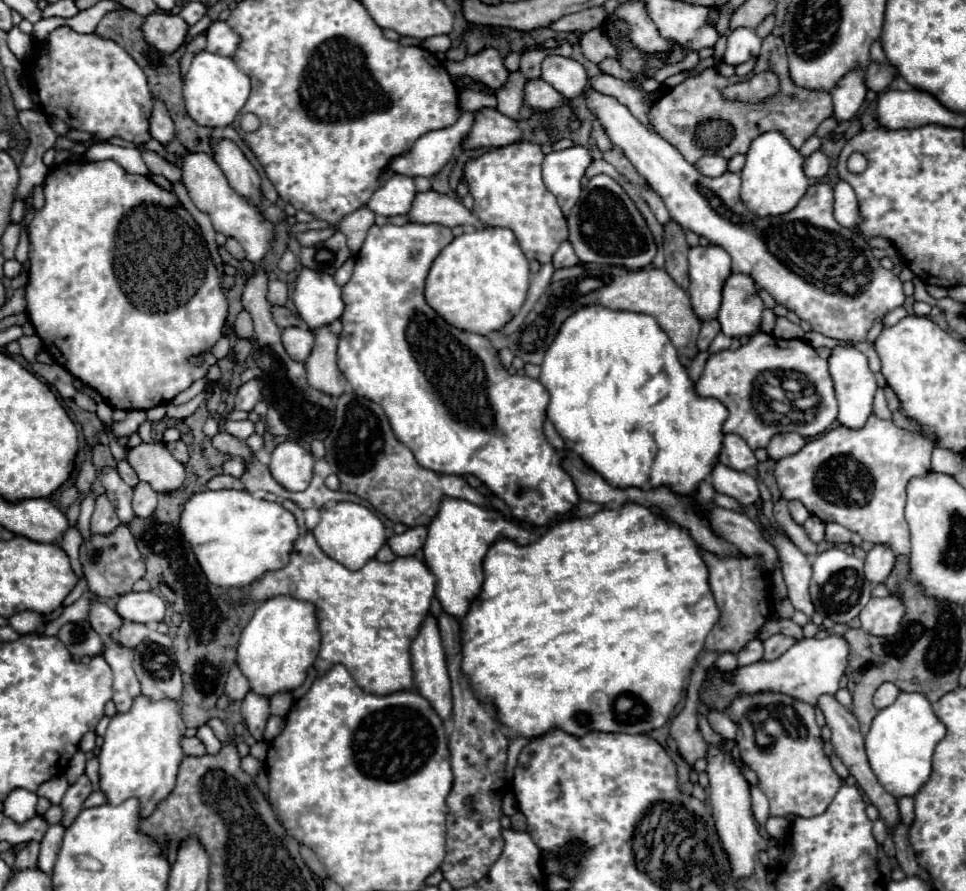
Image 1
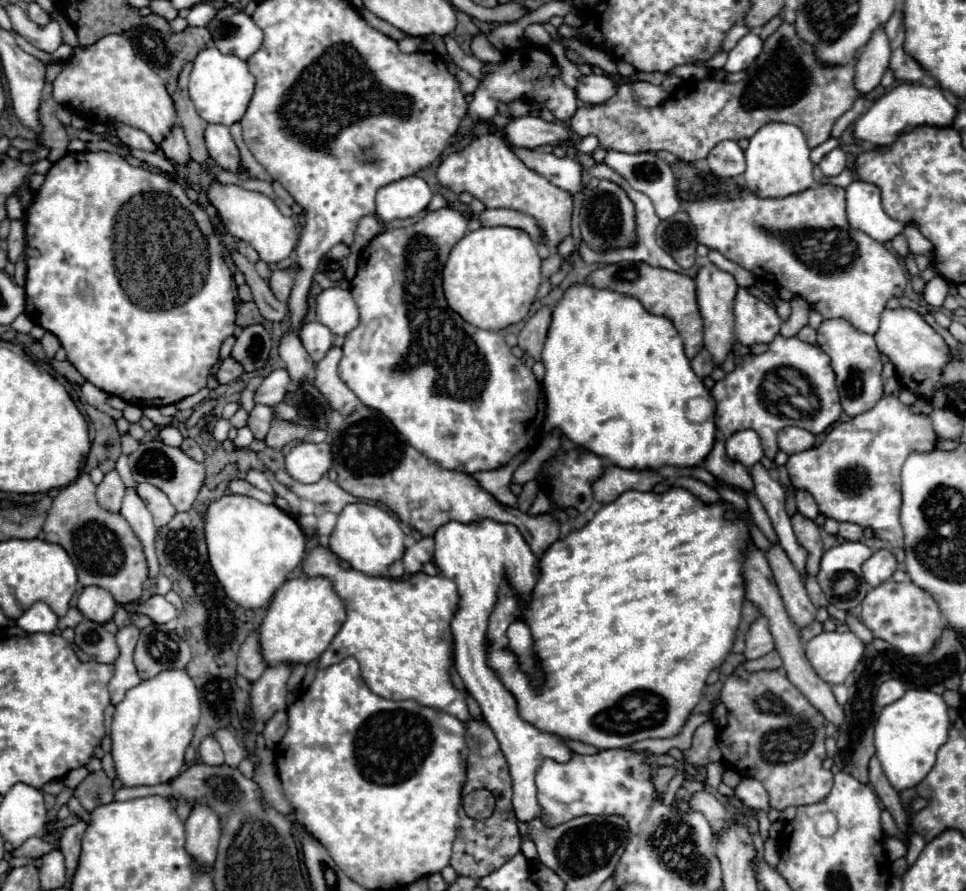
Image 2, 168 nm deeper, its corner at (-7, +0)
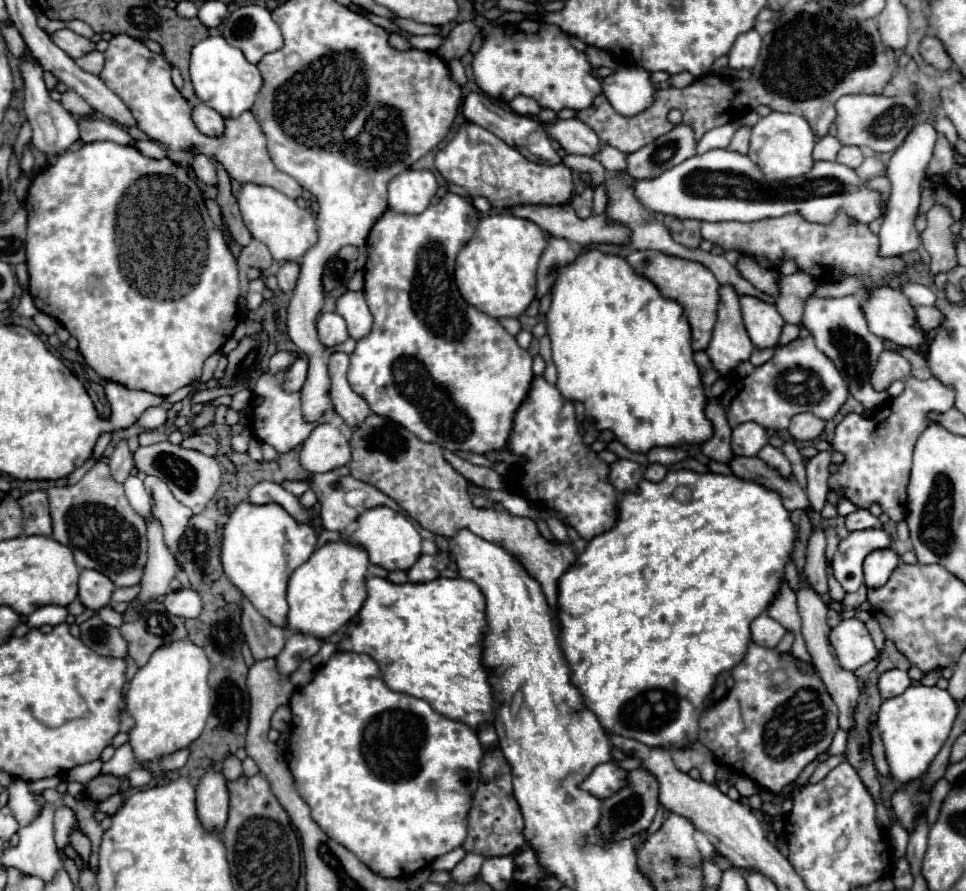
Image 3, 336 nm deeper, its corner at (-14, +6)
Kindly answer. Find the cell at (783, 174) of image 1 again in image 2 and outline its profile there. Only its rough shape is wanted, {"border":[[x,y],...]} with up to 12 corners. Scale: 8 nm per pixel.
{"border":[[772,122],[752,138],[744,186],[786,198],[814,184],[804,134]]}

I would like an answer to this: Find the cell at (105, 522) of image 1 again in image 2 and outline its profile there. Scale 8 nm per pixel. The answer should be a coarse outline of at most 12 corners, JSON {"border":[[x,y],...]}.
{"border":[[112,470],[98,484],[96,500],[108,512],[120,512],[124,482]]}

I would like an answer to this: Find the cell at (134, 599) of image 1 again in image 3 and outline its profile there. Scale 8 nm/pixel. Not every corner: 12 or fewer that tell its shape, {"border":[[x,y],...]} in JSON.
{"border":[[195,590],[167,594],[167,612],[197,618],[203,602]]}

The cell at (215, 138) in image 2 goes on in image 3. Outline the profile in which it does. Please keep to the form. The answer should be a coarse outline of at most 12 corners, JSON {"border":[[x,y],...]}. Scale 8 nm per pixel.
{"border":[[205,102],[193,106],[197,130],[219,136],[225,120]]}

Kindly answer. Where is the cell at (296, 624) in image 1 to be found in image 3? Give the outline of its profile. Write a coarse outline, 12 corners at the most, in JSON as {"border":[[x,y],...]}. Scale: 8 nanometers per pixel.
{"border":[[317,548],[289,578],[287,632],[323,640],[367,598],[367,550]]}

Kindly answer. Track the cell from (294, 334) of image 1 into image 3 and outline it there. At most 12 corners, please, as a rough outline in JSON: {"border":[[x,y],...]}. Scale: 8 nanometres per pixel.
{"border":[[337,312],[317,318],[323,346],[349,338],[347,324]]}

